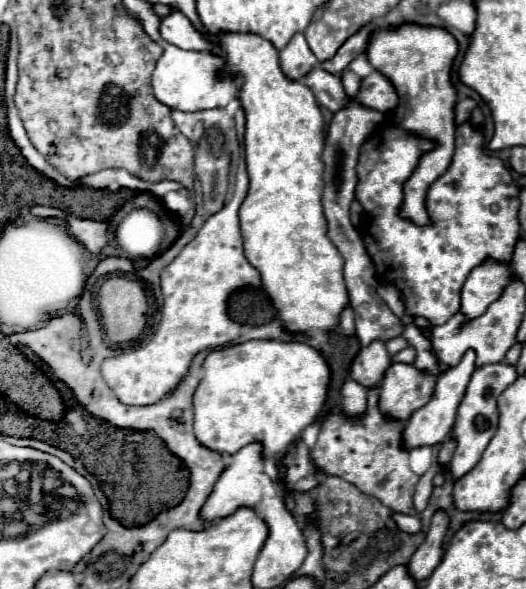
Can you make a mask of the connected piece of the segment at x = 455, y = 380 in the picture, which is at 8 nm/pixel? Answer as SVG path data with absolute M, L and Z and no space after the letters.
M468 350L460 364L440 372L436 376L436 386L434 386L434 392L432 392L432 398L428 404L424 404L420 410L412 412L410 420L406 422L406 428L404 428L404 444L408 448L416 448L416 446L434 446L434 444L440 444L444 442L444 438L450 436L450 430L454 426L454 420L456 420L456 410L458 410L458 404L462 402L464 394L466 394L466 386L470 382L470 376L476 368L476 352L474 350Z

